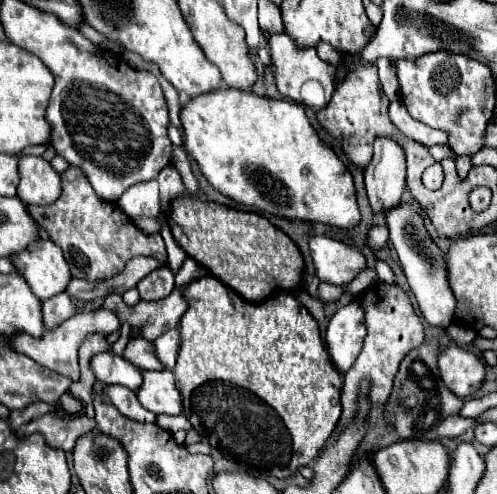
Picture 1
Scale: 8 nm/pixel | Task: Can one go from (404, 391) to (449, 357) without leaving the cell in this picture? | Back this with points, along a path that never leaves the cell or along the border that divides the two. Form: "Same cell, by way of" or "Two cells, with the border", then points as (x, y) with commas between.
Two cells, with the border (441, 347), (437, 359), (441, 381), (443, 381), (445, 387), (451, 393), (465, 399)

